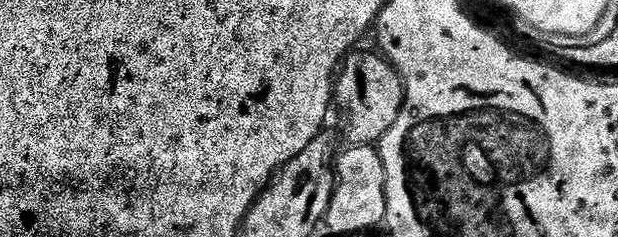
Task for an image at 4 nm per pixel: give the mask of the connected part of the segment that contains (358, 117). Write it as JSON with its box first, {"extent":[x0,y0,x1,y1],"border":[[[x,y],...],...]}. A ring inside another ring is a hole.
{"extent":[334,50,404,145],"border":[[[353,50],[340,61],[334,81],[334,108],[340,111],[347,143],[379,145],[380,139],[394,126],[404,105],[404,83],[396,67],[385,60],[379,51]]]}

